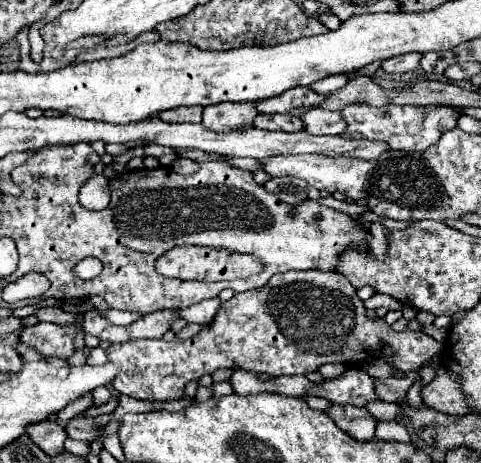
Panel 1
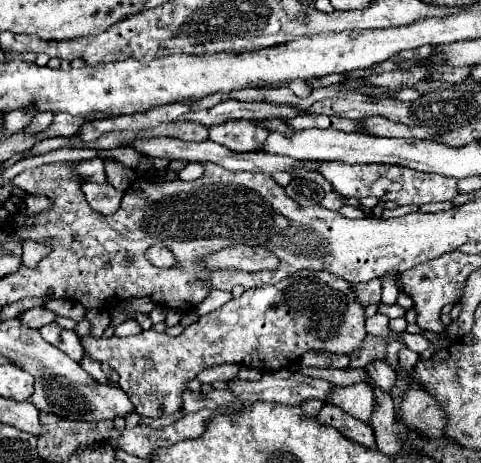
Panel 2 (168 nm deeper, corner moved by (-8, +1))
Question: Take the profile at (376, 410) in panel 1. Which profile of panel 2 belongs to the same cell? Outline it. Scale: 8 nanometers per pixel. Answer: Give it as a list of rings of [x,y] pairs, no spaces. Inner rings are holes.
[[[360,381],[348,387],[336,387],[332,389],[332,397],[328,397],[326,403],[332,403],[340,409],[344,409],[344,413],[360,419],[360,421],[368,421],[374,409],[374,393],[370,389],[368,383]]]

